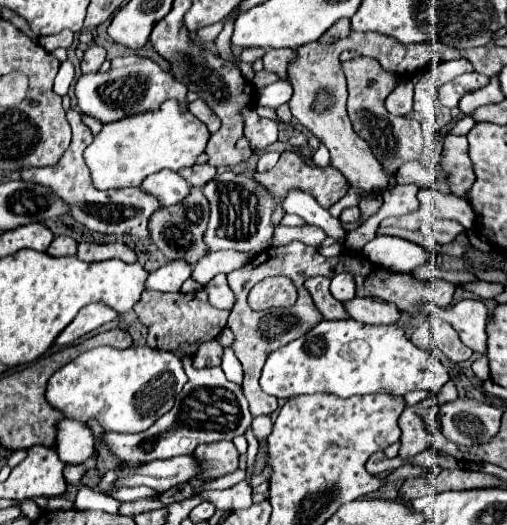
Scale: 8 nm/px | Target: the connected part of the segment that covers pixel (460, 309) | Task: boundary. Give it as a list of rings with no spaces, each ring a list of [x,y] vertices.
[[[464,299],[456,303],[452,309],[446,309],[444,313],[436,313],[440,319],[450,323],[456,333],[460,335],[462,343],[468,345],[472,351],[486,355],[486,305],[482,301]]]

